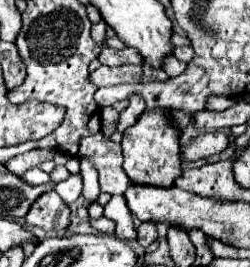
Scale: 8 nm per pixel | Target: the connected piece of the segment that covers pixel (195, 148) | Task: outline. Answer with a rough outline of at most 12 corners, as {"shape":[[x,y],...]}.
{"shape":[[207,132],[181,148],[185,162],[195,162],[223,152],[229,138]]}

